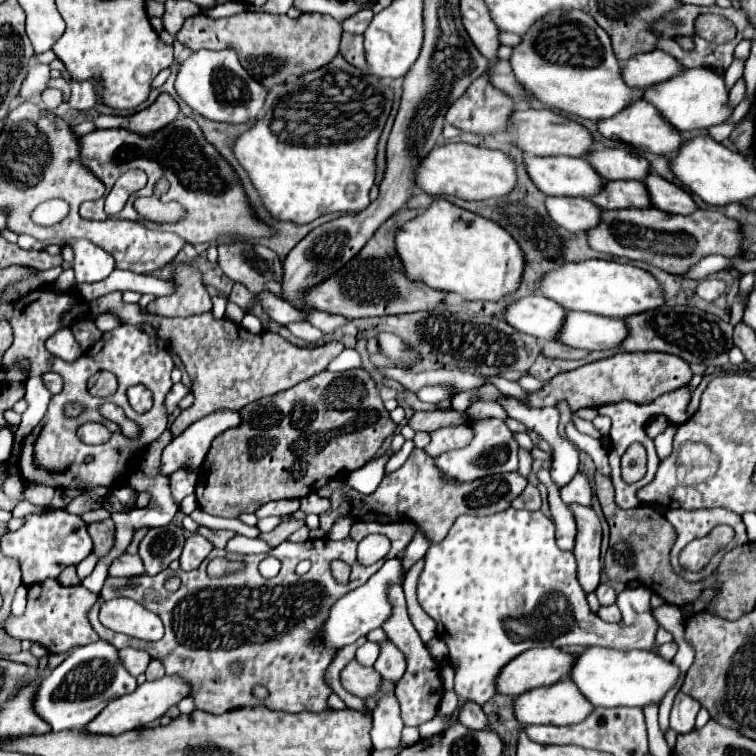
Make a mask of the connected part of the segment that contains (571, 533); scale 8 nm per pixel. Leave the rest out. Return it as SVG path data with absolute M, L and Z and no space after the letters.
M542 478L542 482L548 486L548 504L552 512L552 520L556 524L556 542L562 550L572 550L574 548L574 536L576 536L576 522L570 512L570 508L560 500L558 488L554 482L548 478Z

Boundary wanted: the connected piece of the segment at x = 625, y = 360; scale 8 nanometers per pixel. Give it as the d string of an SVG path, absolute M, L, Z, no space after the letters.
M618 352L606 360L598 360L598 362L580 366L576 370L556 374L552 380L548 380L542 386L542 390L528 392L522 404L530 408L538 408L538 406L544 408L544 406L554 406L558 402L568 402L572 410L598 408L598 406L622 402L622 400L646 404L666 392L682 388L690 378L692 378L690 366L678 356L664 354L664 352L632 352L632 354Z

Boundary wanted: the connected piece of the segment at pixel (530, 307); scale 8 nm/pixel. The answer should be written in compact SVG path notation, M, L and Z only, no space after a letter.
M526 296L506 308L506 322L538 340L558 340L558 330L562 330L566 314L566 308L546 296Z

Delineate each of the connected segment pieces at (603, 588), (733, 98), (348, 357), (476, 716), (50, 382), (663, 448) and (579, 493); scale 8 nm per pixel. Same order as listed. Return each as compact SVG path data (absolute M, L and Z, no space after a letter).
M605 583L599 584L598 588L596 589L596 596L598 596L600 604L606 604L606 606L616 602L616 592L614 592L614 588Z
M738 78L738 80L736 80L736 84L732 86L732 92L730 92L730 102L736 106L736 104L744 98L744 94L746 94L746 82L744 82L744 78Z
M344 348L344 352L340 352L328 366L330 372L342 372L350 370L350 368L358 368L360 366L360 356L356 350Z
M466 702L466 706L462 706L462 714L458 720L472 730L482 730L488 724L486 714L482 712L482 706L478 706L476 702Z
M44 374L42 382L52 394L58 394L58 390L62 390L62 378L58 374Z
M668 424L668 428L654 438L658 458L666 458L672 452L672 438L676 434L676 424Z
M576 474L576 476L572 478L570 484L566 484L566 486L560 488L560 496L562 496L562 500L564 500L564 496L572 496L572 498L570 498L572 502L578 502L578 504L590 506L592 488L590 488L588 478L582 476L582 474Z

